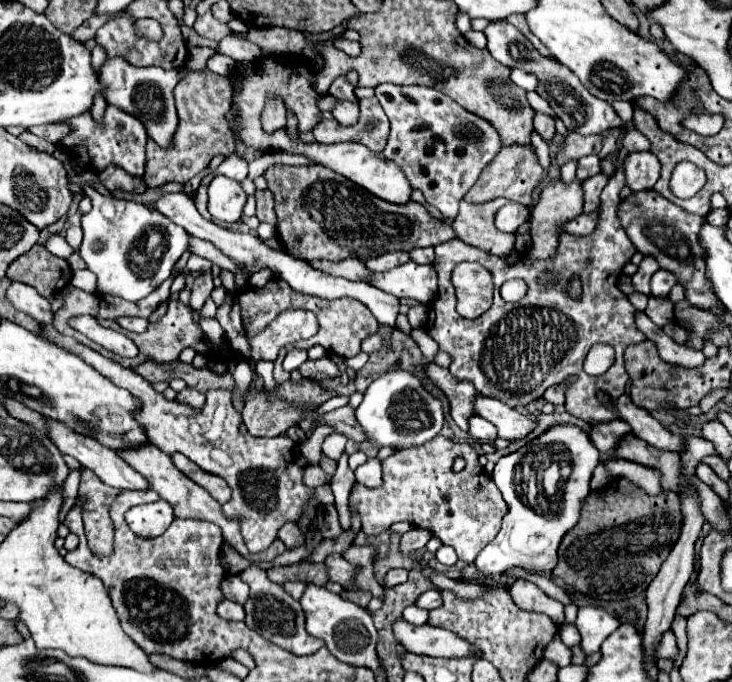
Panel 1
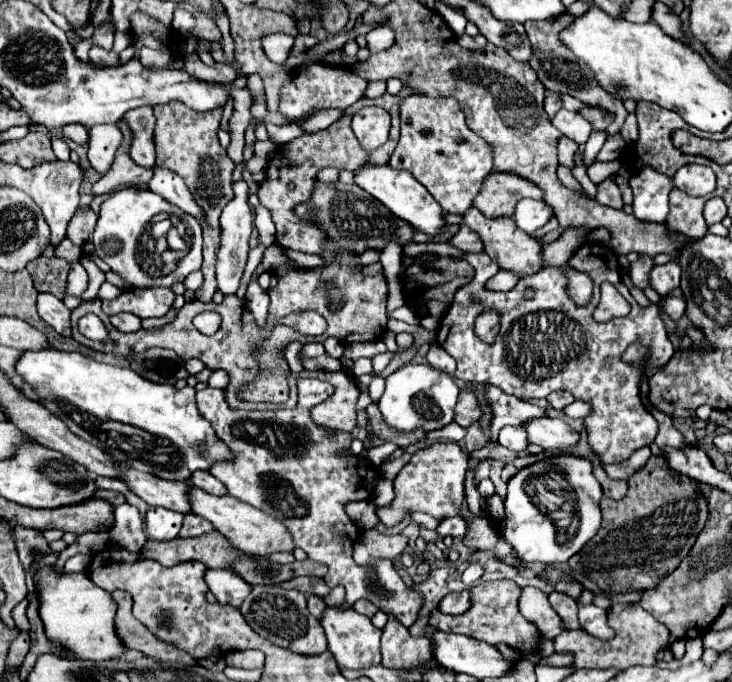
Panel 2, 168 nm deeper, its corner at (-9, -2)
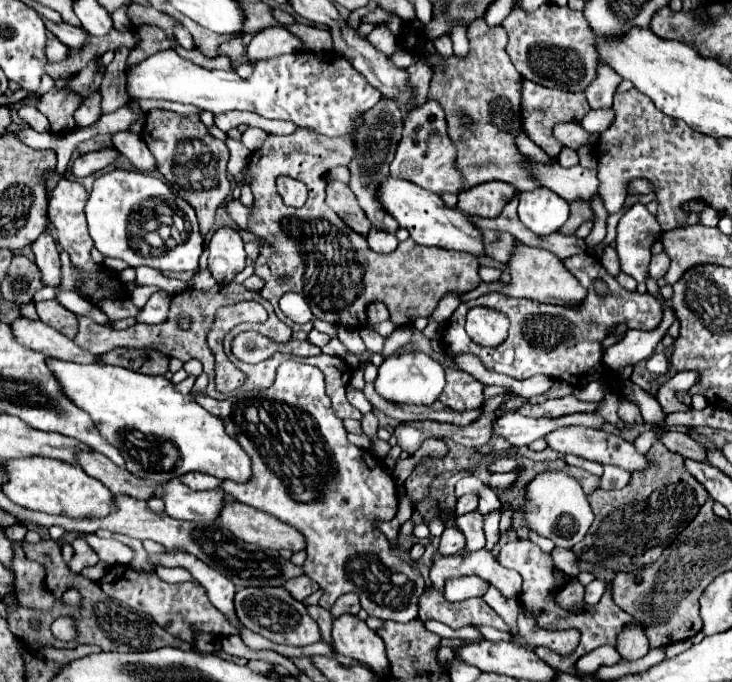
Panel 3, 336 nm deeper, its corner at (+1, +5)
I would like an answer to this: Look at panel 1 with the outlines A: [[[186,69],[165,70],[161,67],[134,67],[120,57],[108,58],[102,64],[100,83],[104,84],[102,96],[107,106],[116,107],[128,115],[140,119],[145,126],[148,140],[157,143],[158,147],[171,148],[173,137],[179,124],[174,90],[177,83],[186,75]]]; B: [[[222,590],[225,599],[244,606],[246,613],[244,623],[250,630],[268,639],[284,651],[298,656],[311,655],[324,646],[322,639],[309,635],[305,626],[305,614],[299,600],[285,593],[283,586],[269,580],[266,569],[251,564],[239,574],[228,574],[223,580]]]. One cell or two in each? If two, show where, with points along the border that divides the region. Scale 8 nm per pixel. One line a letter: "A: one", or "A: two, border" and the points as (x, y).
A: one
B: two, border (238, 574), (249, 588), (249, 596), (244, 606)

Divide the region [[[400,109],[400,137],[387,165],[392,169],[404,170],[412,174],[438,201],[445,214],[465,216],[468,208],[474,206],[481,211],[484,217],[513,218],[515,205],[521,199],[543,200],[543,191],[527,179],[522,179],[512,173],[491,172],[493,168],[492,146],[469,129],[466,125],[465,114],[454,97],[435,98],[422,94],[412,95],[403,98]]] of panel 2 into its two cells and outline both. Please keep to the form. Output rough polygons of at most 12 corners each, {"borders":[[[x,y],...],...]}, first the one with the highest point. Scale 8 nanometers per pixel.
{"borders":[[[454,97],[403,98],[387,165],[465,216],[492,146]],[[491,172],[473,206],[488,218],[513,218],[521,199],[543,200],[534,183]]]}

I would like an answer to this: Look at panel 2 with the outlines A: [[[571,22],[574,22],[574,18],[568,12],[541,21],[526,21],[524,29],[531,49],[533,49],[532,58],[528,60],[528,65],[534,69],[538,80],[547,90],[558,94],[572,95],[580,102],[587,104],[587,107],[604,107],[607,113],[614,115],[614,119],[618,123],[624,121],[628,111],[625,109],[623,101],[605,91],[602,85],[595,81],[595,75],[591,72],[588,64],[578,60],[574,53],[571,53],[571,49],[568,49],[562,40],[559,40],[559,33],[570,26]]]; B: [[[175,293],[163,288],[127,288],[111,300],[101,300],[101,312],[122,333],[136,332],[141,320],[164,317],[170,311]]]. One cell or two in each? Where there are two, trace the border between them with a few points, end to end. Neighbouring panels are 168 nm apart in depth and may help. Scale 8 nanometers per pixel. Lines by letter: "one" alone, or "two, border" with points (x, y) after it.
A: one
B: two, border (108, 317), (126, 311), (141, 319)

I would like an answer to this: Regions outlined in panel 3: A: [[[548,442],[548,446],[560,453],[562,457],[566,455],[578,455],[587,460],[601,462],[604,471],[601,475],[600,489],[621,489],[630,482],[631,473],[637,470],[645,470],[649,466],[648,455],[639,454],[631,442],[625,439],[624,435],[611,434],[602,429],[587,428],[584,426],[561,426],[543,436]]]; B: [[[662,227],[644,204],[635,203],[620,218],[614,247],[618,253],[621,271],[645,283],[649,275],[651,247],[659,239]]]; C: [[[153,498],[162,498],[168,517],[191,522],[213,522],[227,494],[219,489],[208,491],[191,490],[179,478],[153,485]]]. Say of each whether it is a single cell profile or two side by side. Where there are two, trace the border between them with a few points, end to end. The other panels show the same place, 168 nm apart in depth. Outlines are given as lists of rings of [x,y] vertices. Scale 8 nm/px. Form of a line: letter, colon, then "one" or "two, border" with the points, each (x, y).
A: two, border (604, 465), (608, 463), (617, 465), (630, 473)
B: one
C: one

